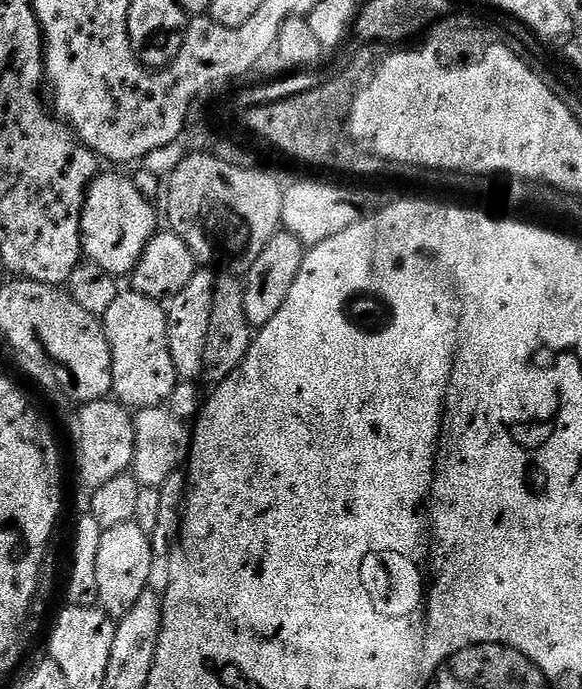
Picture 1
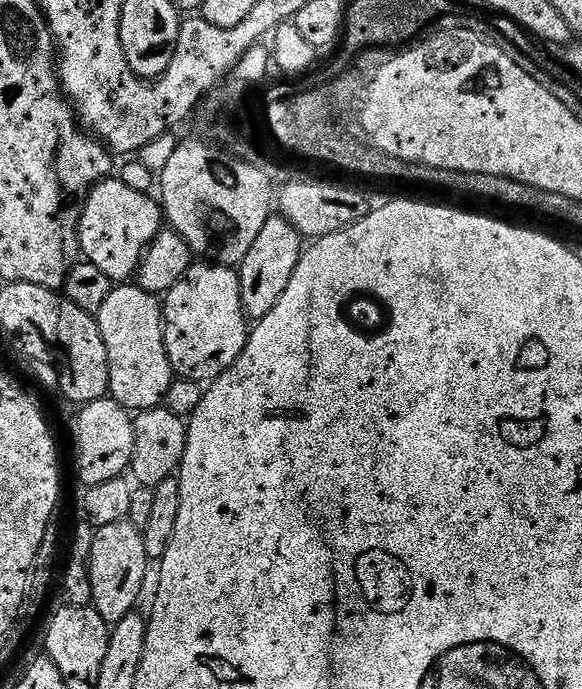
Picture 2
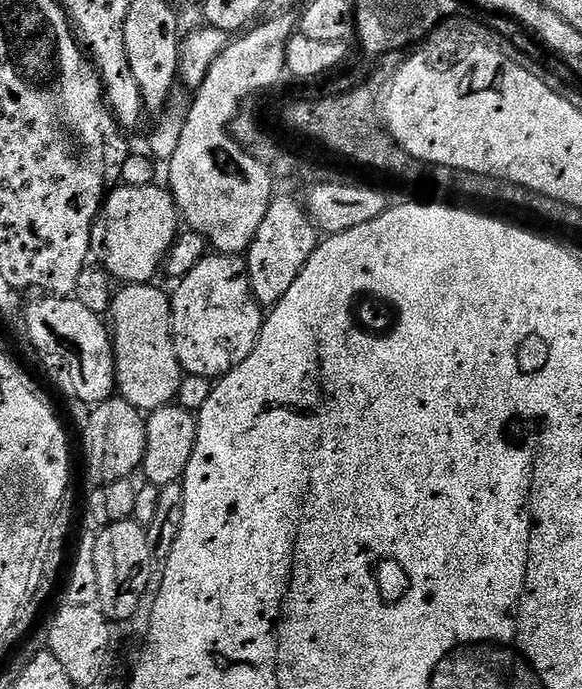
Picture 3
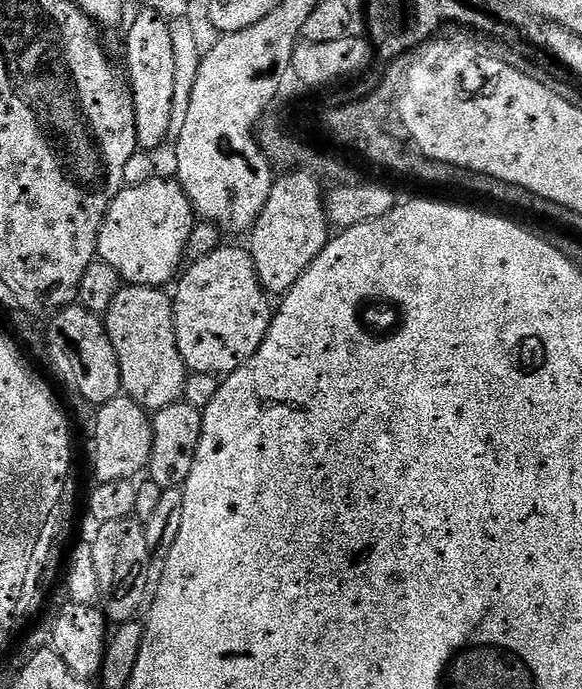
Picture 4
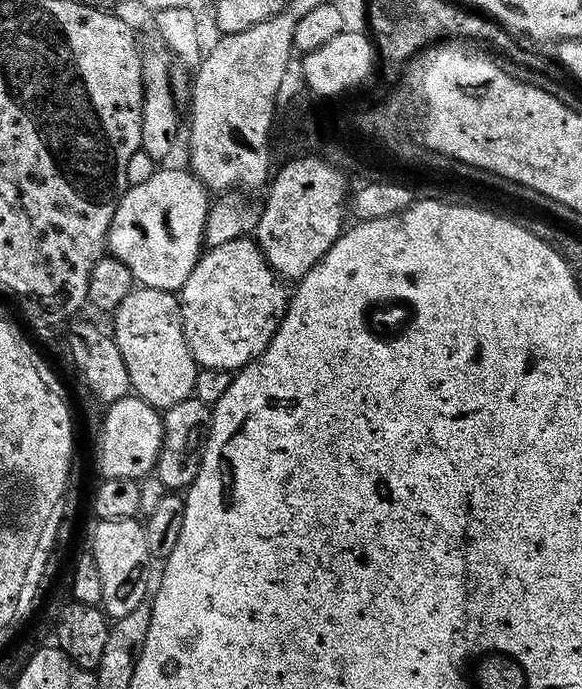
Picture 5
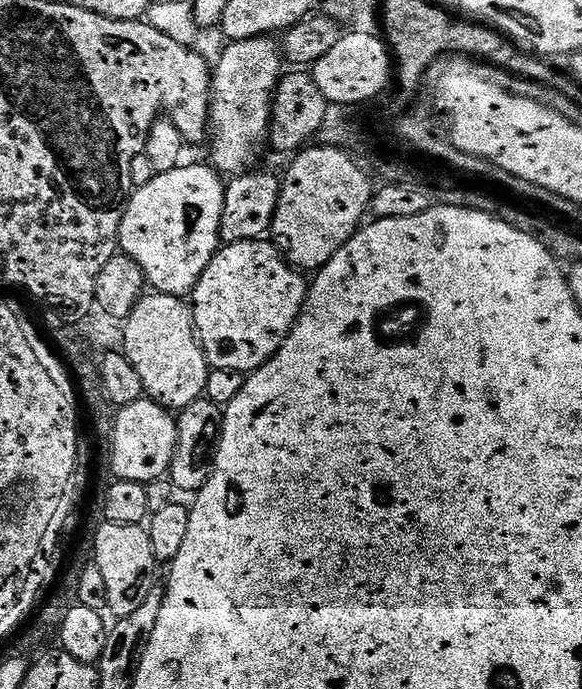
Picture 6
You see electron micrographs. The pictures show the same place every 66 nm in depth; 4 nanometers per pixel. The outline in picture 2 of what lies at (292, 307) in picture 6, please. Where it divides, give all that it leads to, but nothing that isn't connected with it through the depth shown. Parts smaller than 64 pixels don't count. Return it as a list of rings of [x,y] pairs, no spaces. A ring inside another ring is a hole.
[[[207,262],[193,263],[188,273],[169,290],[162,300],[164,309],[164,341],[173,373],[182,380],[211,382],[225,372],[244,353],[250,320],[244,310],[240,274],[235,267]]]

